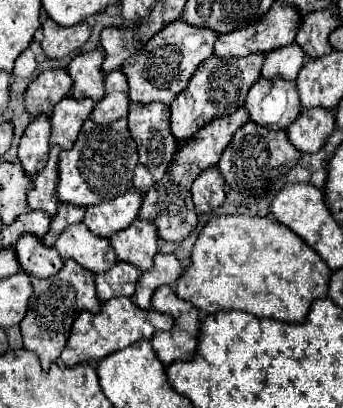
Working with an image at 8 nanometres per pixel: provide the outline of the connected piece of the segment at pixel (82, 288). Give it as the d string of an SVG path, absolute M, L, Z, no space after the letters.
M64 259L64 267L60 269L60 273L52 277L32 277L32 287L34 295L28 303L26 317L20 321L20 329L24 337L24 347L40 357L42 369L48 369L50 363L54 363L60 357L74 317L84 309L92 313L100 311L100 301L94 287L94 273L88 273L88 269L76 265L76 261L70 259Z

